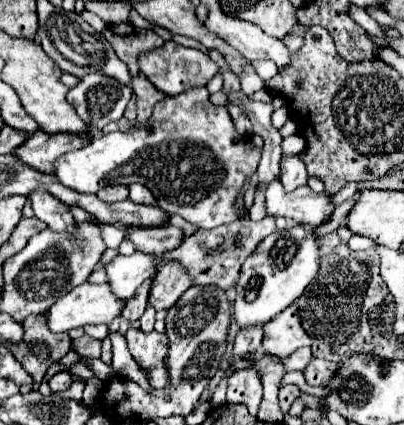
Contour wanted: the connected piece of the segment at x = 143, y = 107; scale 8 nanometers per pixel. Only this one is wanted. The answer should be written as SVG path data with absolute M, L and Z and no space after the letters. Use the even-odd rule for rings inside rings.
M136 76L132 78L132 90L134 94L138 96L138 120L136 120L136 126L138 128L148 128L150 126L150 116L152 116L152 110L156 106L156 102L164 100L166 94L160 92L158 88L154 88L154 84L150 84L146 80L146 76Z

